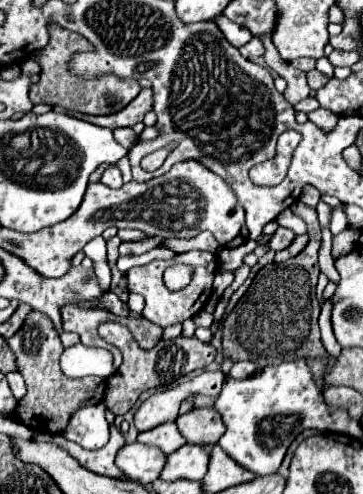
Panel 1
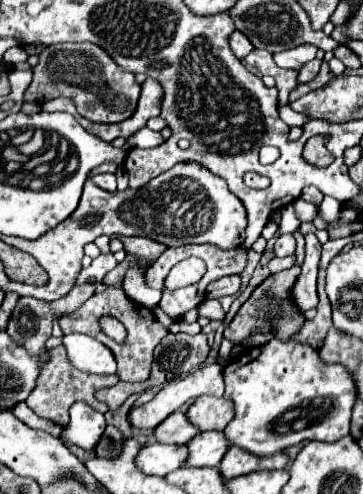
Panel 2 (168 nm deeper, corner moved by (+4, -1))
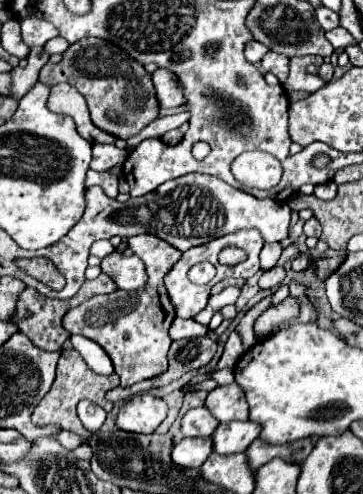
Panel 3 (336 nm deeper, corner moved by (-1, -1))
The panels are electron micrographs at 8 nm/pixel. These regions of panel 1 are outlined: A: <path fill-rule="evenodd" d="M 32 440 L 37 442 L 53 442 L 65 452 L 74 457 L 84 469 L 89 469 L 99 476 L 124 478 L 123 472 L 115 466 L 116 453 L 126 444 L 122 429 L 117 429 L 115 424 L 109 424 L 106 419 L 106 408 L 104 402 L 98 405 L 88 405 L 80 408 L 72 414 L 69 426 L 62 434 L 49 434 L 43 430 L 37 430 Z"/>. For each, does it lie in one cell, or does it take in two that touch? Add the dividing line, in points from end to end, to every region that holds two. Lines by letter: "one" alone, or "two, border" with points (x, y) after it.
A: two, border (110, 424), (108, 441), (96, 449), (87, 449), (61, 434)

